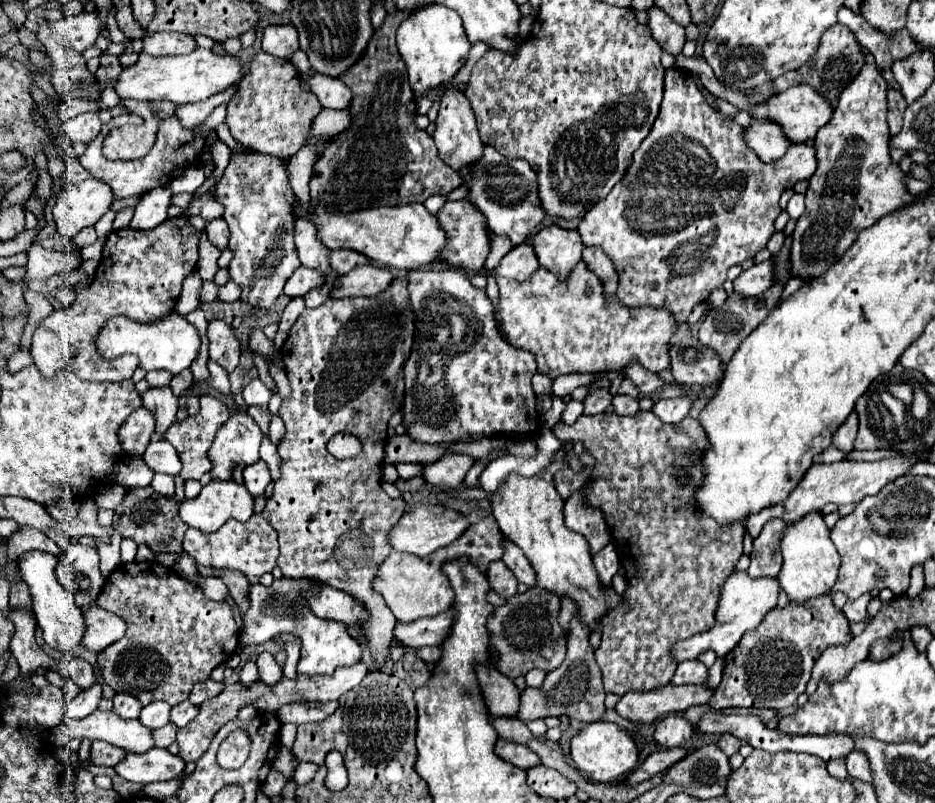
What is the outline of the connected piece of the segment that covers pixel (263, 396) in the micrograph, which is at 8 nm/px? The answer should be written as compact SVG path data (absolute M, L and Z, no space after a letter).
M253 379L243 387L243 399L247 405L267 405L271 399L271 389L267 389L259 379Z

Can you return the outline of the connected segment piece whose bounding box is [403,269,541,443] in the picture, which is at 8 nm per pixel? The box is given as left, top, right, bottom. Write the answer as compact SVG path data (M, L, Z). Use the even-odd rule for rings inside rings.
M445 269L445 271L409 271L409 293L413 309L417 311L423 299L435 297L445 293L451 295L457 301L469 303L473 311L479 313L481 323L481 335L477 337L475 345L461 353L461 357L453 357L445 365L429 367L429 371L443 373L439 381L415 381L417 379L417 359L409 357L405 363L405 401L403 401L403 423L407 427L407 435L421 443L445 443L445 441L475 441L483 437L493 435L509 435L509 433L523 433L529 435L535 429L535 423L539 425L541 417L537 411L537 399L531 389L531 377L537 373L537 363L529 351L521 351L513 345L509 345L497 331L495 319L493 319L493 303L489 301L487 293L483 289L477 289L469 283L469 277L461 269Z

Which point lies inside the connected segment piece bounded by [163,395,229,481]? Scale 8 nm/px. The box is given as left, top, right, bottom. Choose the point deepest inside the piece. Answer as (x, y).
(190, 437)

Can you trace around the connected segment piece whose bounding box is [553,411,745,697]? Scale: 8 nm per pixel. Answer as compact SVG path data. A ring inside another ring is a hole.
M639 411L633 417L619 417L615 413L601 413L595 417L581 415L575 425L567 427L563 421L557 423L553 433L563 443L581 441L585 451L593 455L593 483L583 485L583 503L603 513L625 577L631 581L621 595L621 607L601 621L603 641L595 651L595 657L603 673L605 693L621 697L629 691L651 691L655 687L663 687L671 681L677 669L677 661L671 657L673 643L713 627L719 589L743 555L743 523L737 521L729 527L721 527L715 519L701 513L693 499L697 487L701 487L705 479L703 457L709 445L705 429L693 417L685 417L677 425L665 425L651 411Z

